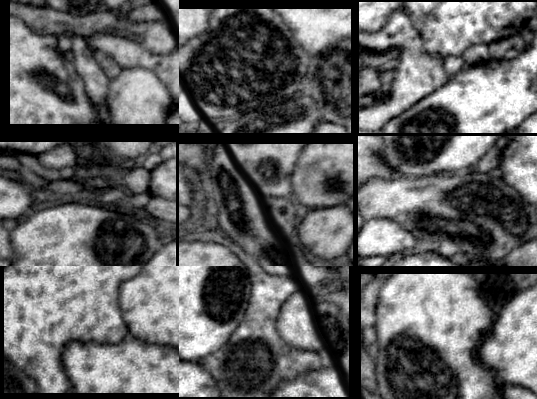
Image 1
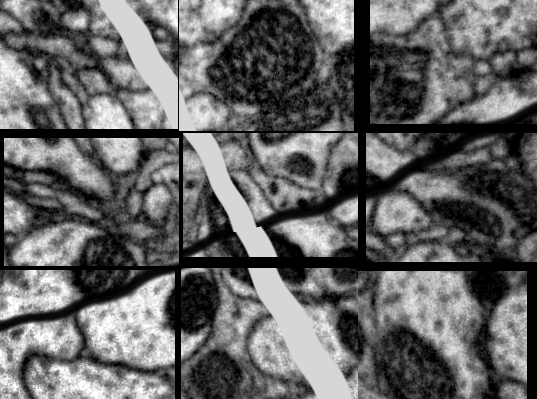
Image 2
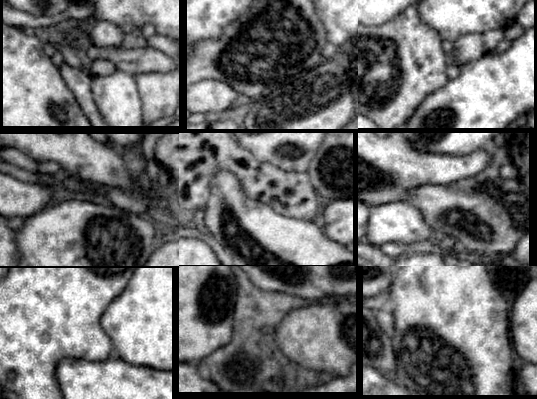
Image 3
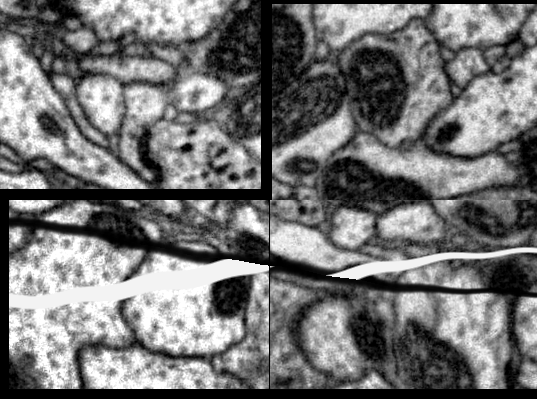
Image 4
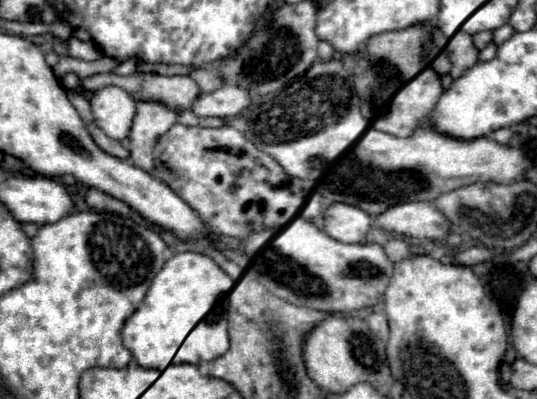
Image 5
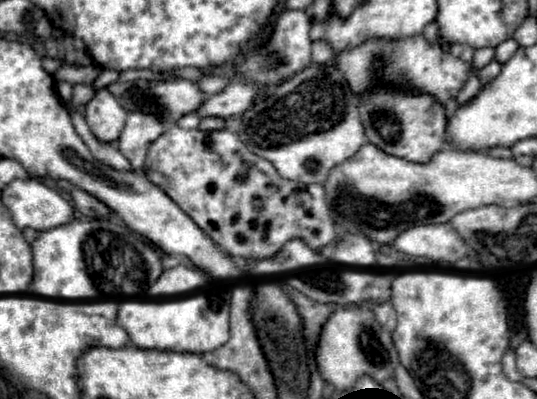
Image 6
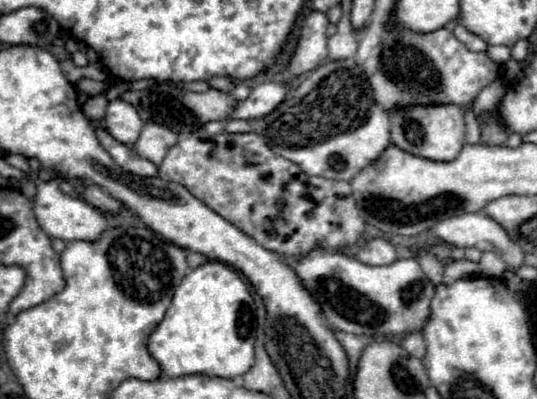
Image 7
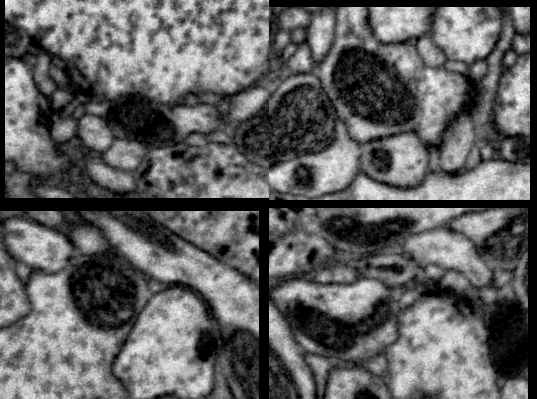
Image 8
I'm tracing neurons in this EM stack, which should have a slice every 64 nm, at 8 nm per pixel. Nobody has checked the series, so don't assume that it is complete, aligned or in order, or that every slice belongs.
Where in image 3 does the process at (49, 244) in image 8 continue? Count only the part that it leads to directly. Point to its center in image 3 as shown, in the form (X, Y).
(7, 195)

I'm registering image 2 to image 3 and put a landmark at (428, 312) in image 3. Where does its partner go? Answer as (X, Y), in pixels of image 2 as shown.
(410, 322)

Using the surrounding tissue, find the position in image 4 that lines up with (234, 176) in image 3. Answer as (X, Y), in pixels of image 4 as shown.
(229, 180)

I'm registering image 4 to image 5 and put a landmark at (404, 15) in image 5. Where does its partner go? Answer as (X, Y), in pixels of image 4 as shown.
(401, 16)

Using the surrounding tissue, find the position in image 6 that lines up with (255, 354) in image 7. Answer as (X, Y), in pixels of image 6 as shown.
(226, 327)

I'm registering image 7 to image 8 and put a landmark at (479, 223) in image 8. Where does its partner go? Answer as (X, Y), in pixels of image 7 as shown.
(518, 206)

